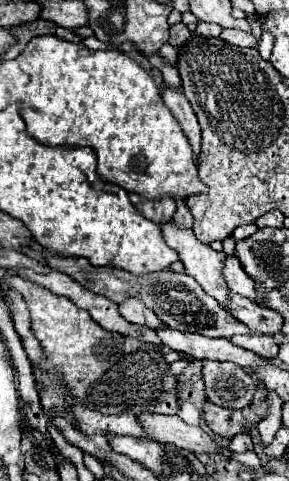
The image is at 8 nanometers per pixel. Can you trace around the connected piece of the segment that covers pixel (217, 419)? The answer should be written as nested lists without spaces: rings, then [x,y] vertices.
[[[267,399],[261,401],[259,405],[251,403],[245,409],[225,409],[225,407],[213,405],[211,401],[203,405],[207,427],[223,439],[231,439],[237,433],[249,433],[253,427],[257,427],[257,423],[263,417],[267,417],[267,411],[269,411]]]

